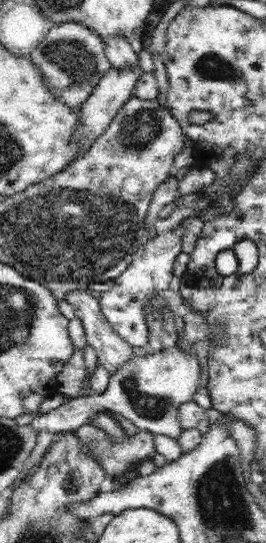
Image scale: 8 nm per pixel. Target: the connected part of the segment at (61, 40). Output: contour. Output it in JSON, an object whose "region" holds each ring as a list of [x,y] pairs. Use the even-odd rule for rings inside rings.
{"region":[[[79,19],[65,20],[60,24],[54,24],[47,37],[31,54],[41,71],[44,71],[44,74],[48,76],[48,81],[52,84],[52,90],[56,91],[61,99],[71,104],[84,104],[111,65],[105,53],[104,37]]]}

